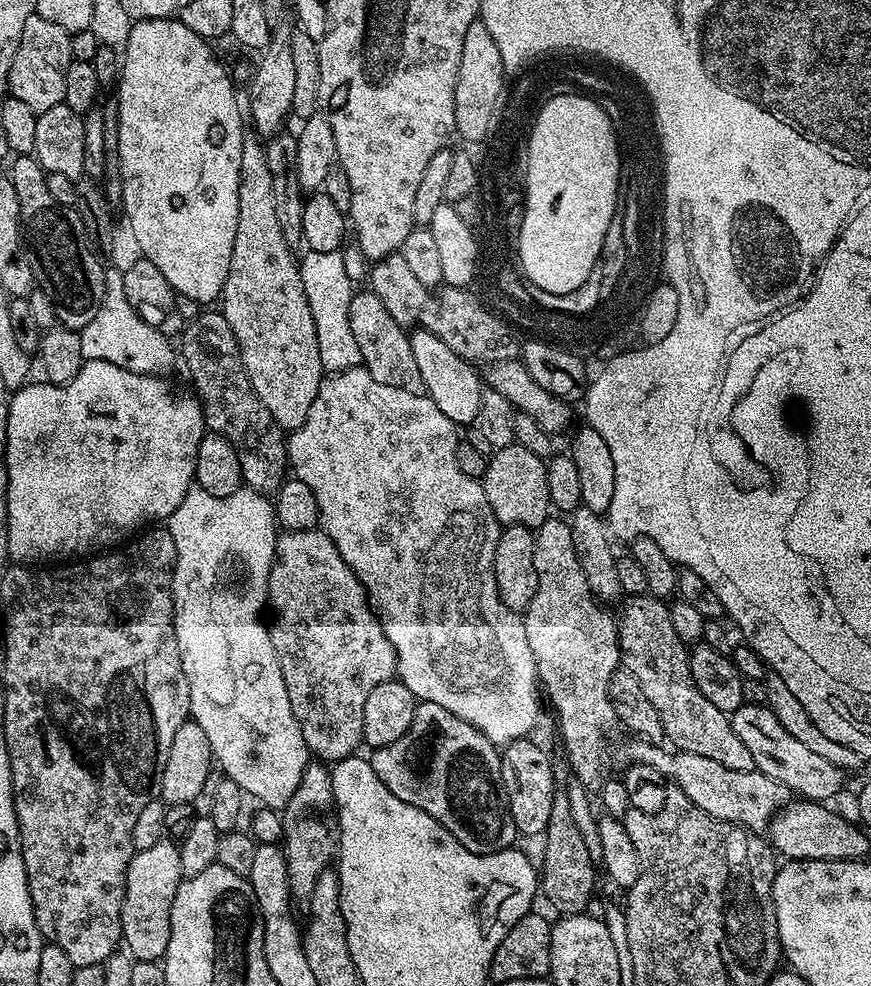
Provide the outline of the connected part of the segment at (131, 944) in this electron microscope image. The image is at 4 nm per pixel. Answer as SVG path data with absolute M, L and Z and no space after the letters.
M171 839L154 842L147 850L133 851L132 861L126 870L126 890L122 902L123 947L133 961L163 961L166 946L170 946L170 910L174 906L174 894L184 876L180 849Z

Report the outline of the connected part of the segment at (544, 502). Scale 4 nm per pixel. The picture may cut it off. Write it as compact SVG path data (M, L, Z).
M515 442L491 453L482 483L486 502L490 502L490 510L494 510L501 525L521 524L535 530L548 520L553 511L550 489L546 487L545 461Z

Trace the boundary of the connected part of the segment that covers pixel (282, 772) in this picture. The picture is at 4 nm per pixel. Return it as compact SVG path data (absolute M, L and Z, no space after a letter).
M198 486L189 488L186 498L174 510L174 514L168 517L166 527L170 538L174 538L174 550L176 551L176 568L172 571L172 621L174 622L174 634L178 642L178 654L182 658L182 670L186 670L186 682L190 686L190 713L191 719L202 726L206 738L210 742L213 761L218 765L227 779L238 782L238 786L249 797L252 796L263 807L275 810L283 809L290 802L294 790L298 790L298 782L302 780L302 774L310 762L310 753L306 742L302 738L302 730L298 726L298 718L294 718L294 710L290 710L290 694L286 694L286 682L282 678L282 666L278 666L278 658L274 654L274 642L268 633L268 624L260 621L260 615L265 615L268 603L268 583L270 582L270 570L276 557L276 538L278 525L276 523L276 510L273 501L255 492L250 487L242 486L234 494L229 496L215 496L206 494Z

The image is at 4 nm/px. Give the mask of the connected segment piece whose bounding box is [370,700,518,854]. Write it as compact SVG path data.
M419 701L410 722L410 730L406 730L406 734L402 734L398 742L390 742L390 746L375 749L370 759L374 774L378 774L390 794L398 794L402 802L410 802L410 806L426 810L426 814L430 814L430 818L450 830L450 834L454 834L454 838L458 838L458 842L462 842L466 850L490 854L513 847L517 843L518 833L510 818L497 745L491 744L477 728L470 726L470 722L462 722L462 718L450 714L450 710L445 710L435 702Z

